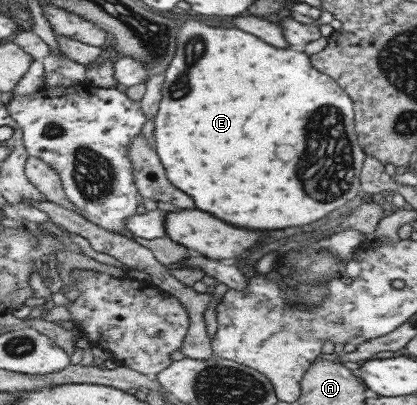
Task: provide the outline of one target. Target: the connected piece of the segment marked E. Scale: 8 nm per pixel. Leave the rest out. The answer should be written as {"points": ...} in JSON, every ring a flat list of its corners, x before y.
{"points":[[191,19,181,22,177,40,175,58,165,72,167,80,163,84,163,100,159,113,154,120,154,136,157,153,166,167,168,178,172,184,179,186,179,190,183,190,195,198,195,206,199,210,211,212,217,218,223,218,225,222,231,222,237,228,267,232,267,230,285,230,291,226,305,226,305,224,315,222,315,220,323,218,325,214,337,210,339,206,347,204,349,200,361,198,359,174,366,156,355,136,351,97,334,79,329,78,329,75,309,66,310,58,307,58,305,53,293,52,291,47,287,50,275,48,275,46,263,42,261,38,257,38,249,32,237,30,237,28,211,28,207,24,201,24,201,22]]}

